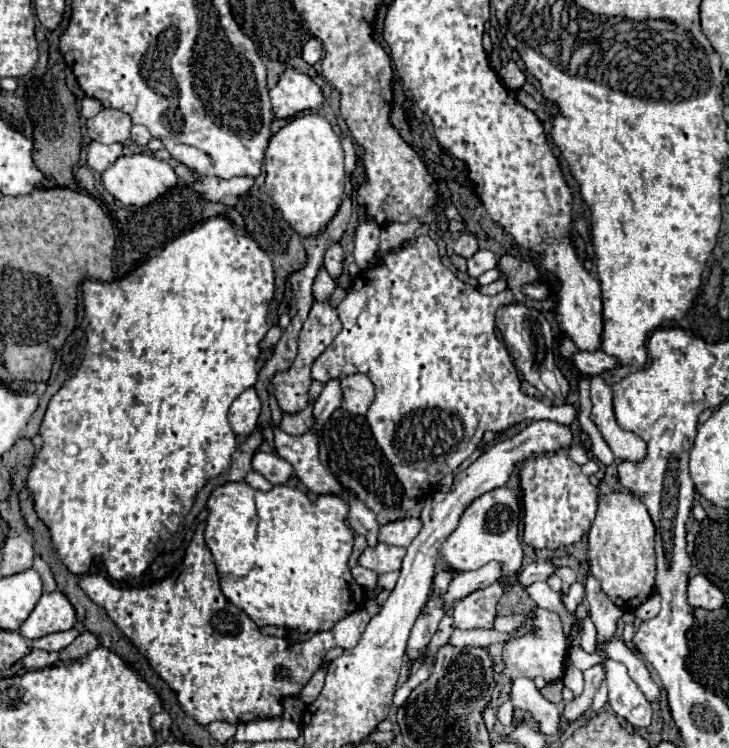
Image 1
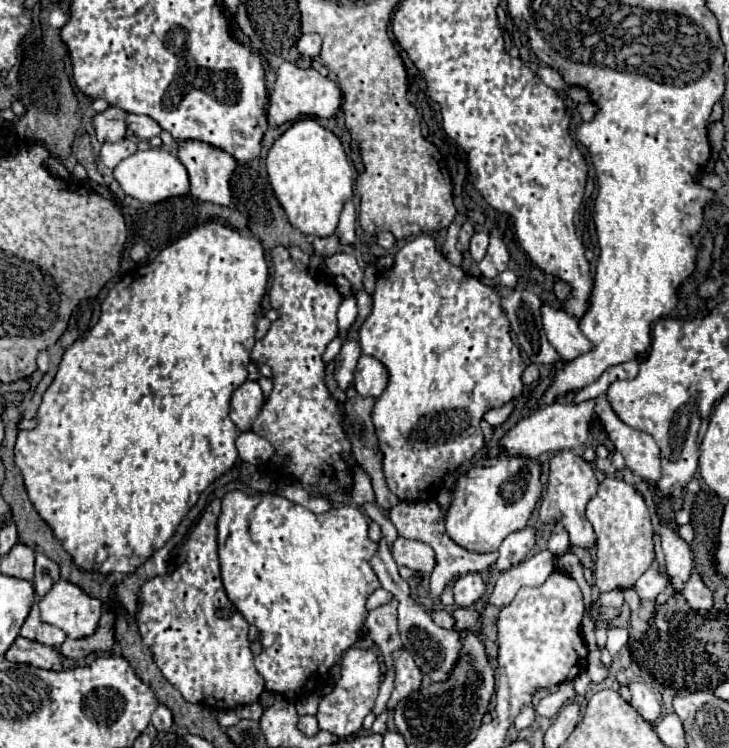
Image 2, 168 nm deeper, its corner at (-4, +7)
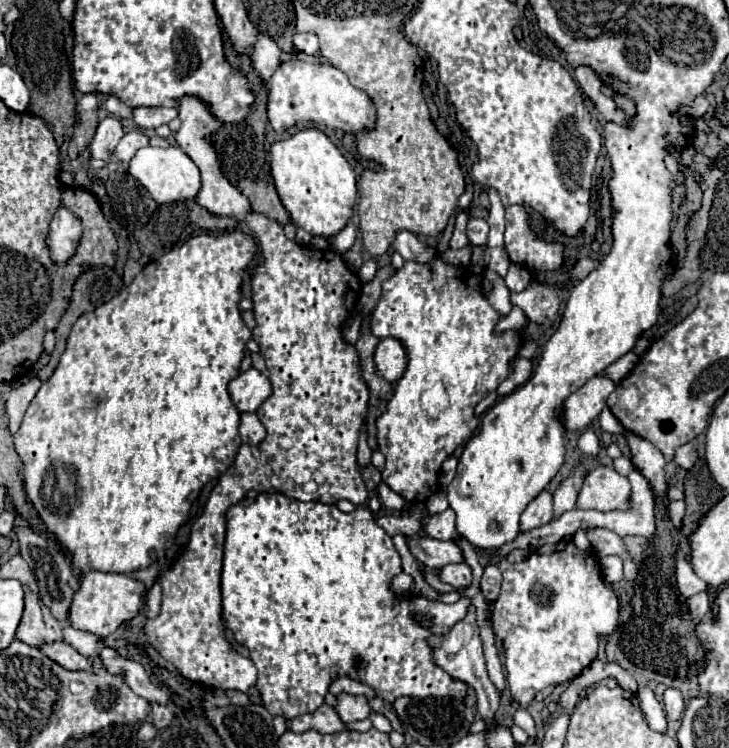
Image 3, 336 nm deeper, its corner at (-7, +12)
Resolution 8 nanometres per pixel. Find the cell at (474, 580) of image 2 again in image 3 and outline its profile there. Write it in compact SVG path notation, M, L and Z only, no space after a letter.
M461 562L461 564L449 564L449 566L441 568L439 578L443 582L451 584L453 588L465 588L465 586L471 584L473 574L471 574L471 568L465 562Z

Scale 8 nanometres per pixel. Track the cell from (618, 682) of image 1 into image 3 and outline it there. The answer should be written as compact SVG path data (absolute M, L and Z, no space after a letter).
M641 686L637 690L637 698L643 710L643 716L647 720L647 724L655 730L655 732L665 732L667 730L667 718L665 718L665 708L663 704L655 698L653 690L649 686Z

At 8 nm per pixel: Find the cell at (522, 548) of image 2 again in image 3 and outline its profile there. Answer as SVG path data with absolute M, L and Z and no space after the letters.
M541 492L521 514L521 532L529 532L533 528L545 526L553 518L553 496L549 492Z

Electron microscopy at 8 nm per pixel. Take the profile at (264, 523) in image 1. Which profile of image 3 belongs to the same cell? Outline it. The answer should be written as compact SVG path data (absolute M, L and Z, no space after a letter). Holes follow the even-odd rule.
M261 492L257 496L257 500L253 502L237 502L235 506L229 508L227 512L227 538L225 538L225 558L223 558L223 576L221 576L221 592L223 592L223 618L227 628L231 628L237 636L237 642L249 648L249 656L257 666L259 678L257 678L257 688L261 692L263 698L263 706L269 708L271 714L283 714L289 720L305 714L305 712L313 712L315 708L319 708L323 704L323 696L327 694L329 684L339 678L339 676L349 676L353 680L361 680L367 686L371 686L387 704L393 704L399 696L411 696L411 698L427 698L427 696L453 696L453 698L463 698L465 696L465 684L453 680L447 672L443 672L441 668L437 668L431 662L431 648L427 646L427 638L431 632L435 634L445 634L451 626L455 626L459 620L463 620L467 616L467 610L471 606L469 598L461 598L455 604L443 604L443 602L429 602L421 596L411 596L409 598L401 598L401 596L393 596L393 592L389 592L389 580L401 572L401 558L391 542L391 536L385 534L377 524L373 514L363 508L357 506L357 510L345 514L341 512L335 504L321 504L321 502L299 502L293 500L285 494L271 494L271 492ZM411 612L419 612L423 616L427 616L433 626L429 630L417 626L411 620Z

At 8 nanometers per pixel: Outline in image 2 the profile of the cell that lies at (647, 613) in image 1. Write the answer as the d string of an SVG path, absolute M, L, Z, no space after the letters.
M692 571L690 581L684 585L682 595L686 597L688 605L696 611L708 611L712 607L712 591L704 585L702 577L696 571Z

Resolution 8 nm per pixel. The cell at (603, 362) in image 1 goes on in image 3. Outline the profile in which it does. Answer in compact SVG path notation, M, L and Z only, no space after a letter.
M533 286L533 288L525 288L525 292L511 292L511 302L517 304L525 316L531 322L537 322L541 326L551 328L561 316L561 308L559 308L559 296L551 286Z

